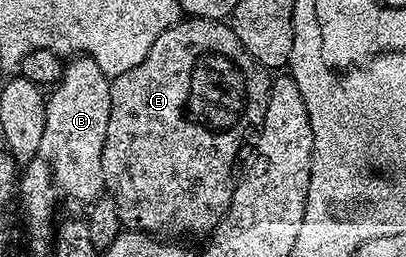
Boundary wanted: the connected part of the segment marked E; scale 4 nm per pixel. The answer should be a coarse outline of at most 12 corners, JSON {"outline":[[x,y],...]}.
{"outline":[[188,16],[109,84],[122,227],[205,236],[270,71]]}

